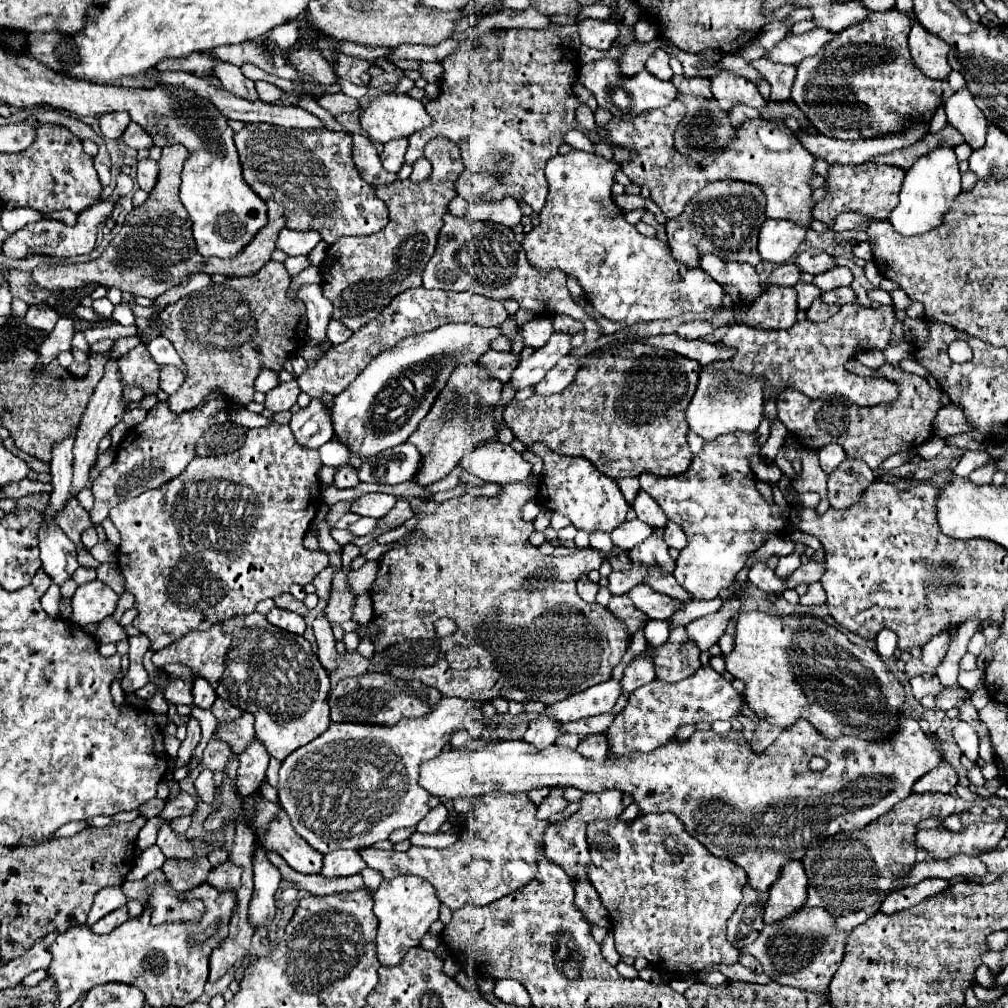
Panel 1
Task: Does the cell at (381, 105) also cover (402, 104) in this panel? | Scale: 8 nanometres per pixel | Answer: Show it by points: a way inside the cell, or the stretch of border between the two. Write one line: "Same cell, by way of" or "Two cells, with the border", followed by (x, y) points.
Same cell, by way of (391, 103)

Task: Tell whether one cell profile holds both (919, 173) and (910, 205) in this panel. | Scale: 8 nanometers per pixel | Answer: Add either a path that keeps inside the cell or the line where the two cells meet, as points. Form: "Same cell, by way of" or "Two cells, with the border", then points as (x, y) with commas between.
Same cell, by way of (914, 189)

